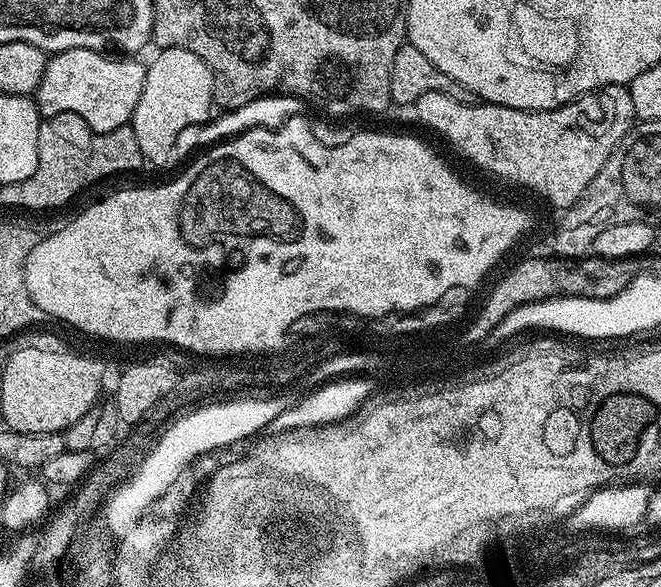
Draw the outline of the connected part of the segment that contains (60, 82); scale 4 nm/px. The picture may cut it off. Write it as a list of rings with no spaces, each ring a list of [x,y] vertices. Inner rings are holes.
[[[71,48],[57,52],[49,59],[34,99],[41,117],[60,118],[56,116],[73,112],[80,116],[81,122],[89,128],[89,133],[111,134],[131,121],[138,106],[138,98],[142,98],[145,82],[145,65],[140,65],[136,58],[117,58],[104,52]]]

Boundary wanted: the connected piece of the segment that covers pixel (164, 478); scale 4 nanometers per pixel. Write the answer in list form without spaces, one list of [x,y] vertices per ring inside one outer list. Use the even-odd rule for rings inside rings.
[[[268,394],[265,400],[240,400],[244,398],[228,398],[223,402],[212,402],[216,404],[208,404],[193,407],[191,410],[185,411],[179,418],[173,419],[163,431],[159,433],[159,439],[153,445],[149,454],[144,461],[123,483],[116,485],[112,489],[108,498],[112,504],[116,504],[116,512],[132,512],[132,508],[136,508],[136,504],[144,504],[144,500],[152,500],[160,489],[168,483],[169,479],[176,473],[177,468],[188,460],[192,453],[198,453],[201,449],[212,448],[213,445],[224,444],[224,441],[230,441],[233,437],[242,436],[246,432],[251,432],[257,425],[268,426],[273,422],[274,418],[282,409],[282,402],[274,396],[276,394]]]

